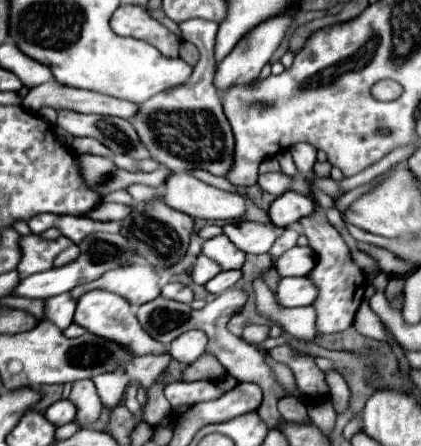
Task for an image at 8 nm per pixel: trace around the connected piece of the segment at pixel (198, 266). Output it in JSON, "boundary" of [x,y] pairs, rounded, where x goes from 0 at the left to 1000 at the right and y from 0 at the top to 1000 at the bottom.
{"boundary":[[[475,572],[470,581],[466,581],[466,590],[461,590],[461,603],[456,603],[456,630],[461,635],[470,635],[470,639],[485,639],[485,635],[494,635],[508,617],[518,617],[527,603],[504,585],[504,581],[494,581],[494,576],[485,576],[485,572]]]}

